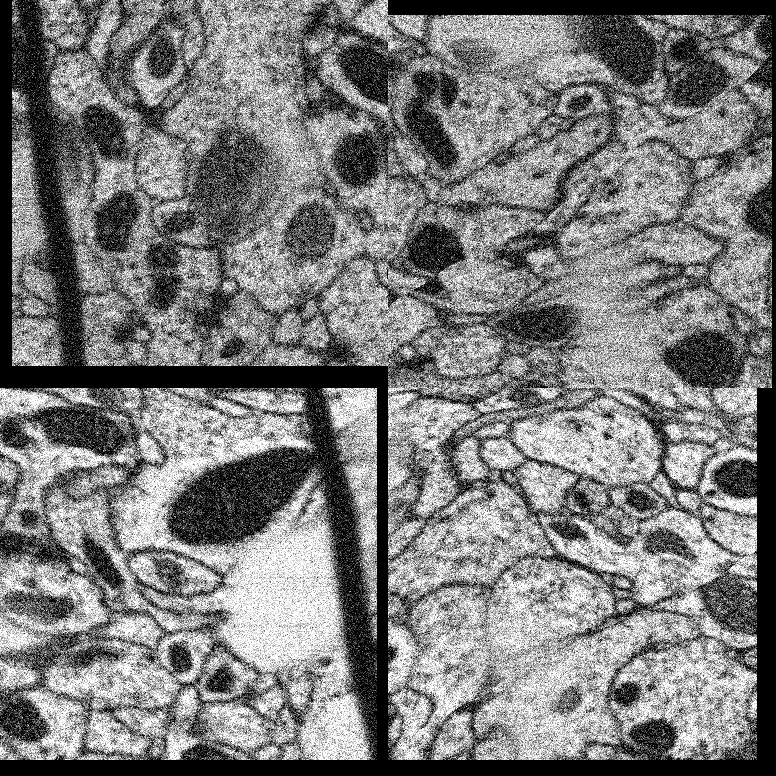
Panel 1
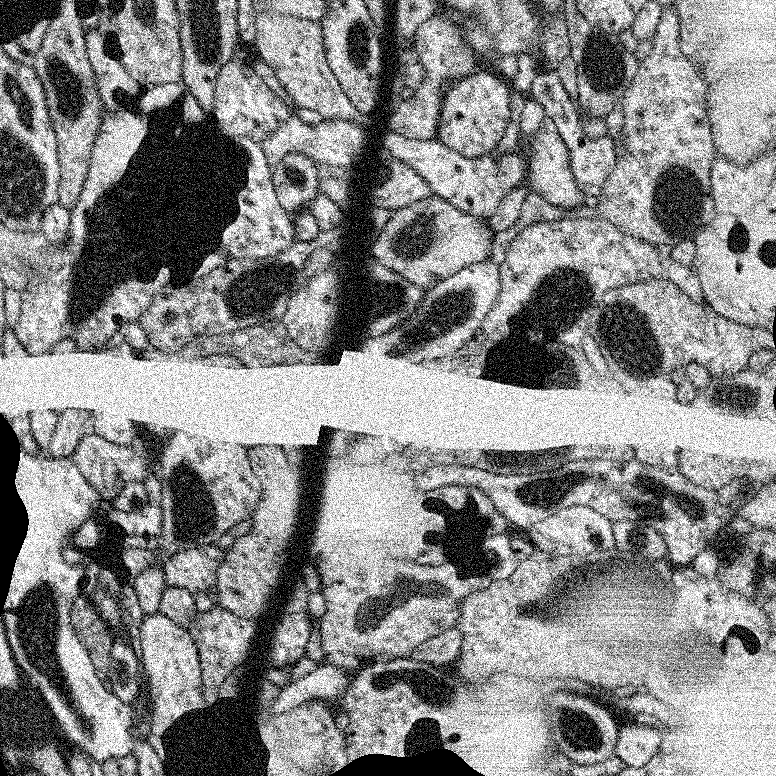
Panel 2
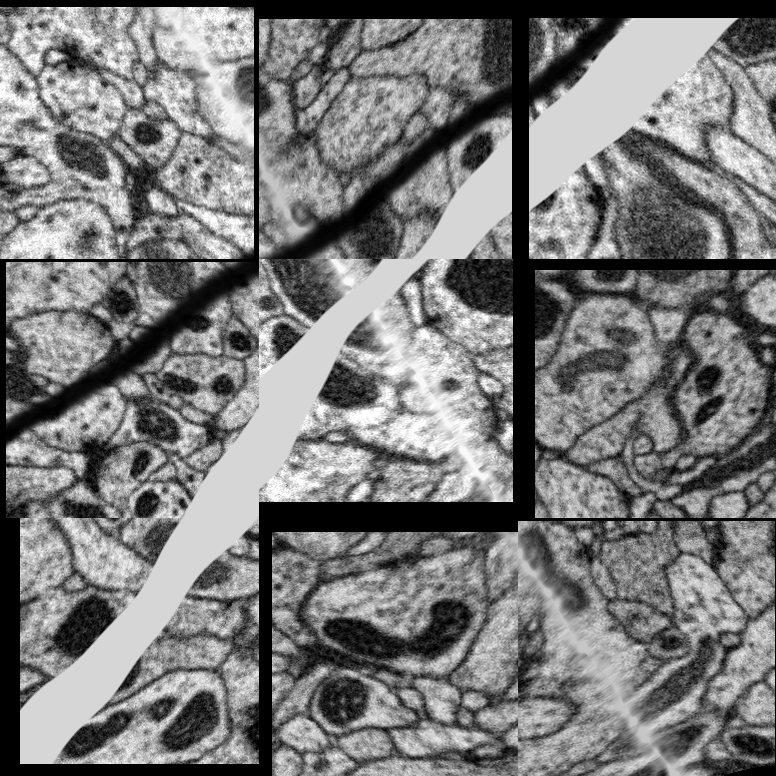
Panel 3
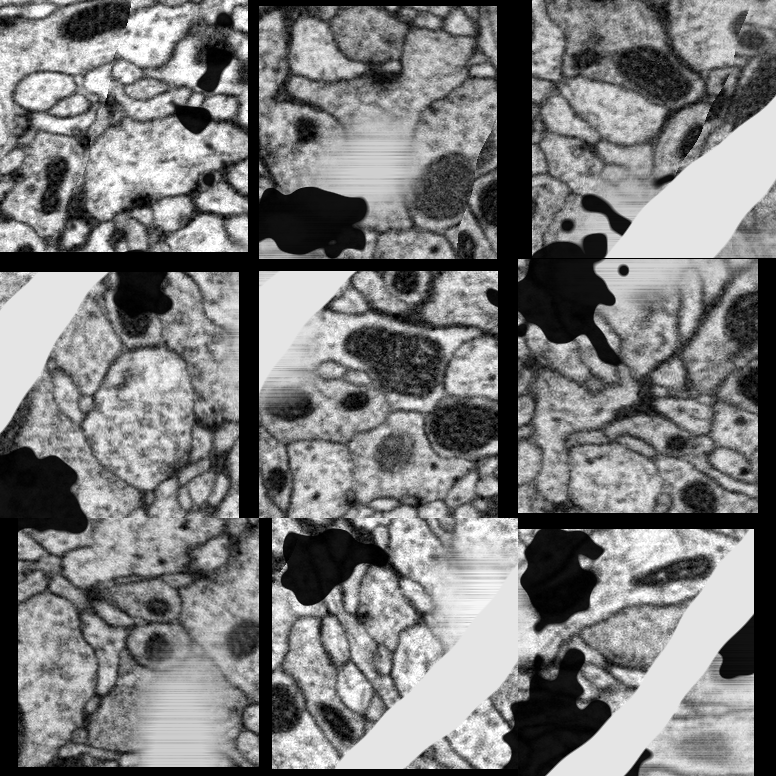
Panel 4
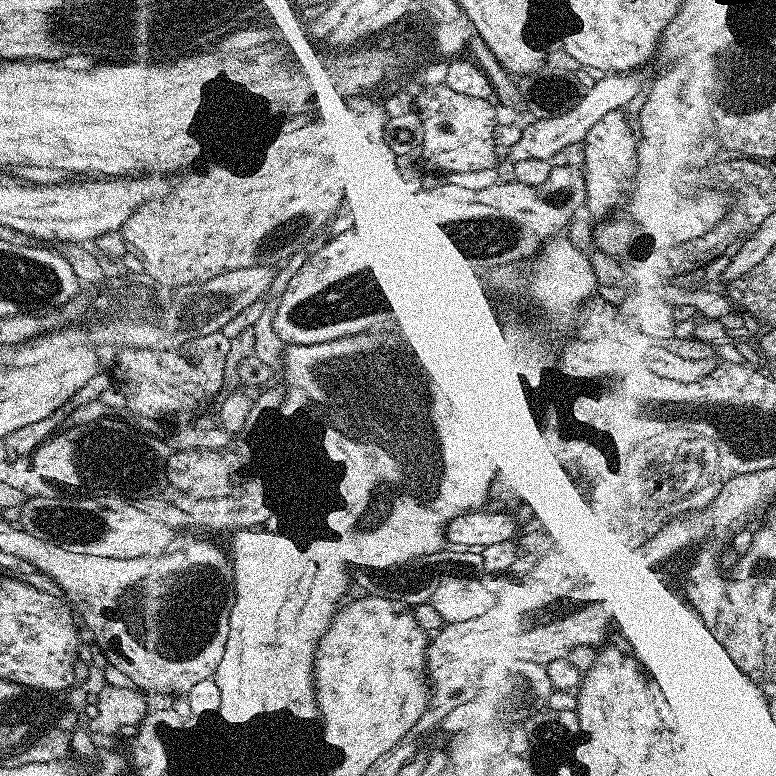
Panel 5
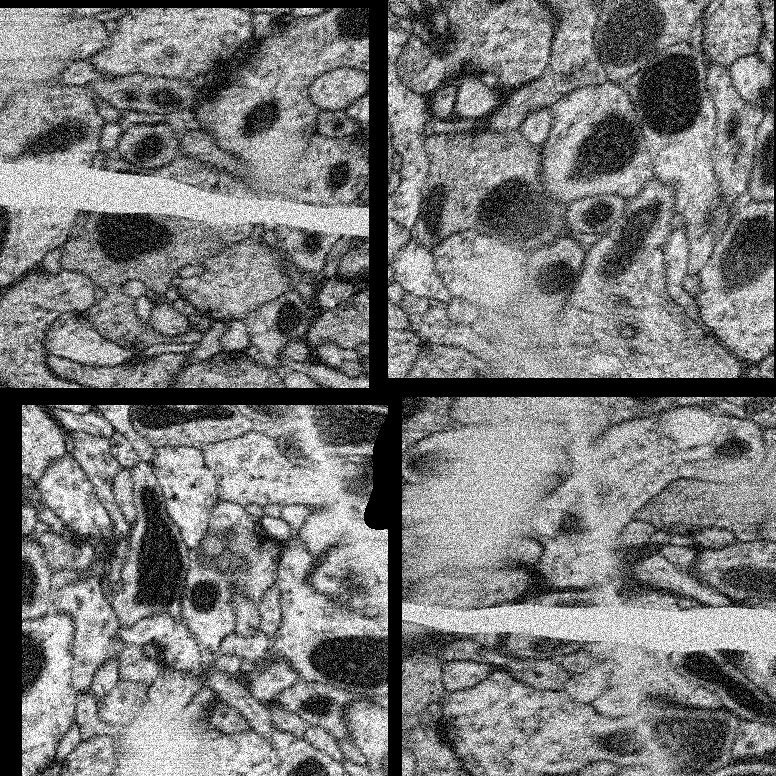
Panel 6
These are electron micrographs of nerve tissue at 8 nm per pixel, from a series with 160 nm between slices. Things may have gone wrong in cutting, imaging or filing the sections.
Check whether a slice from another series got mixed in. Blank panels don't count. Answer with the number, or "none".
5

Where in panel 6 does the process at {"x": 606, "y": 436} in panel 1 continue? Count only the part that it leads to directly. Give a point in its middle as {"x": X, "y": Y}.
{"x": 341, "y": 88}

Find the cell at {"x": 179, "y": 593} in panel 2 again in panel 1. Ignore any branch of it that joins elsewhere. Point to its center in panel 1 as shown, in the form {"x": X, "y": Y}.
{"x": 500, "y": 454}

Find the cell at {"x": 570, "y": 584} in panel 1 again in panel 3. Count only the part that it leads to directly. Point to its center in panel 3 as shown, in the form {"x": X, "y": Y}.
{"x": 579, "y": 498}

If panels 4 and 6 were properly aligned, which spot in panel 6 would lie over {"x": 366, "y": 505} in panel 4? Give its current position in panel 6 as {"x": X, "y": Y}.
{"x": 220, "y": 506}

